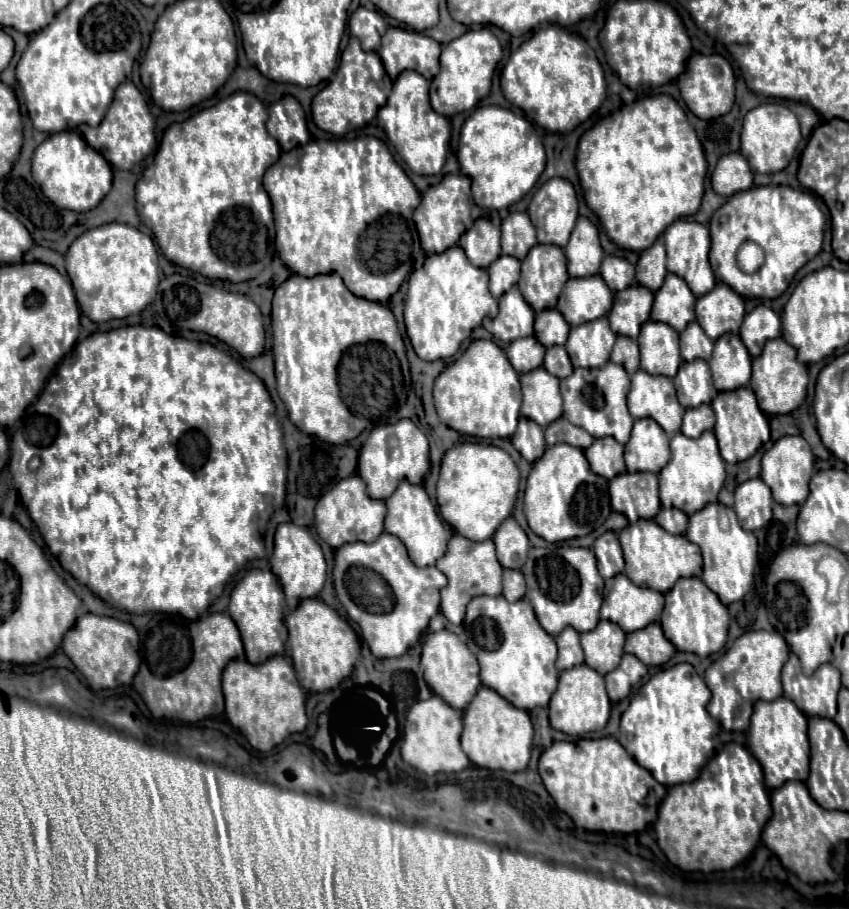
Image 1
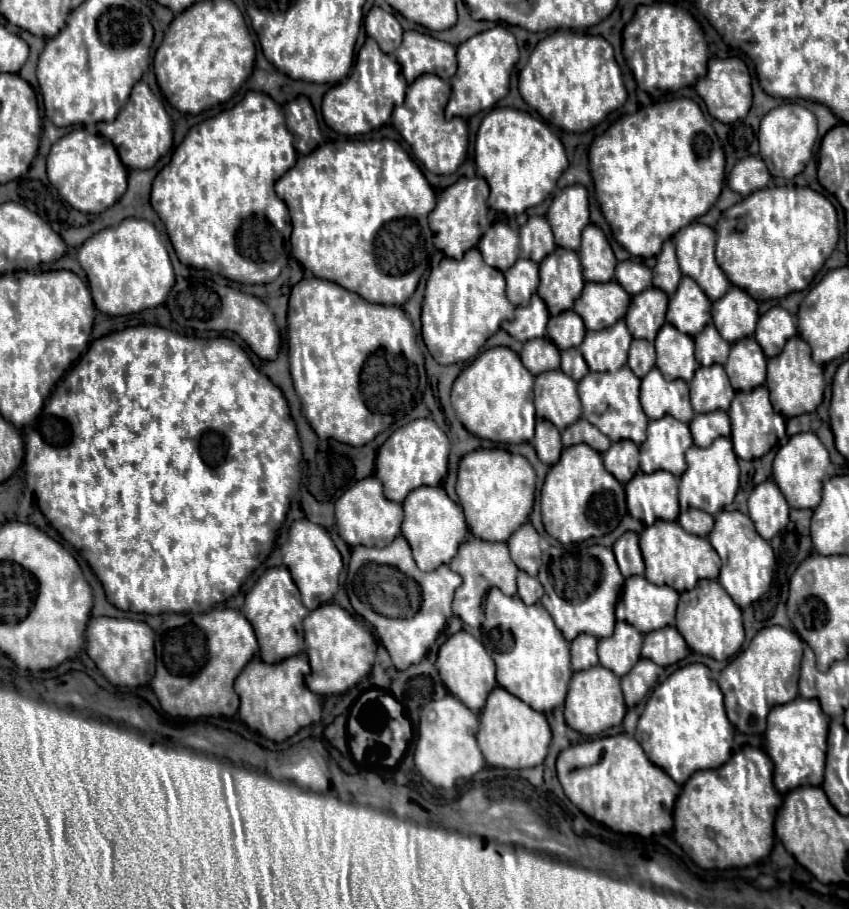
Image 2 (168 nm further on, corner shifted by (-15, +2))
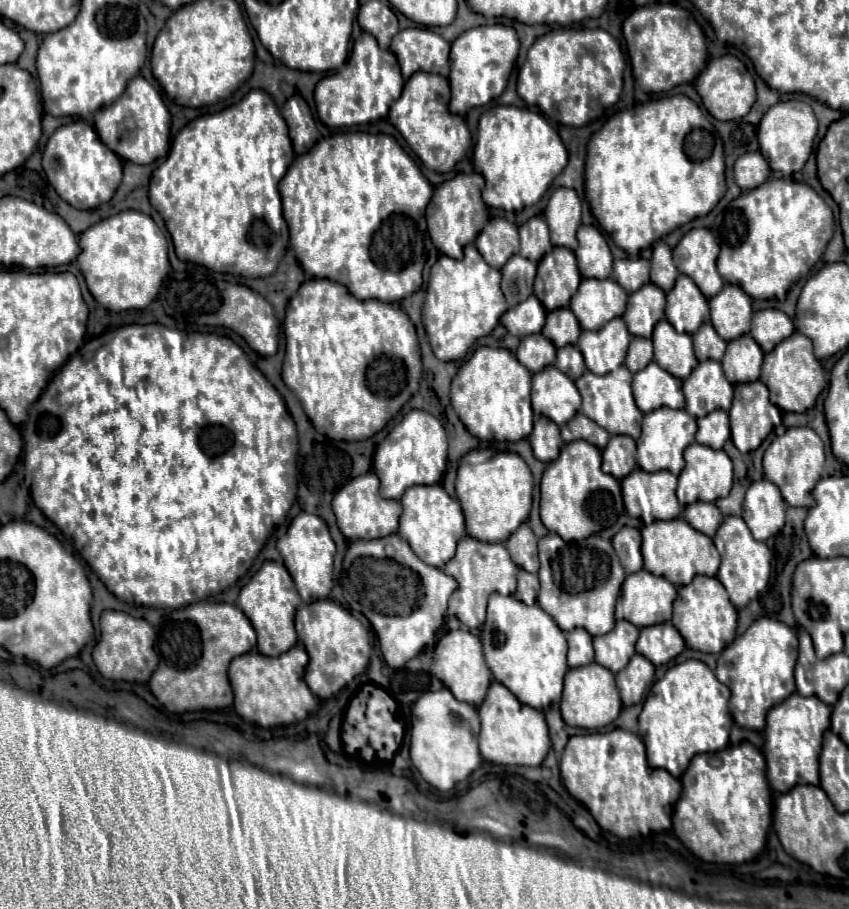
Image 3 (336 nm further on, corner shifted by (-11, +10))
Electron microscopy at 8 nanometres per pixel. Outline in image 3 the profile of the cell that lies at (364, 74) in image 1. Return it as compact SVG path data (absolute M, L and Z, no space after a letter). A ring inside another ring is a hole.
M363 33L351 51L345 67L339 73L323 77L315 87L315 105L319 119L329 127L363 125L383 119L391 101L399 99L403 89L403 77L395 55L387 49L379 49L371 33Z

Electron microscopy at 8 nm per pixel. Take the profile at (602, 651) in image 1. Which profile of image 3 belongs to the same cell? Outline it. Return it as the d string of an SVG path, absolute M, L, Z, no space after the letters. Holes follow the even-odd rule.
M617 621L611 633L593 639L595 661L617 673L633 657L637 637L639 637L639 629L635 625L631 625L629 621Z

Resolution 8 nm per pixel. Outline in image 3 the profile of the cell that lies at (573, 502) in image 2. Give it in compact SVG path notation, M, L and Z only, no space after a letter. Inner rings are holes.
M587 441L563 445L561 455L547 463L541 477L541 521L563 541L583 541L593 533L611 527L623 513L621 483L601 471L601 451Z

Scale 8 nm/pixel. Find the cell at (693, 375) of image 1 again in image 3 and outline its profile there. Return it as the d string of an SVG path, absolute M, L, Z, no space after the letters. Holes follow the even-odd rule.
M719 361L699 363L687 379L683 379L683 393L687 399L687 413L705 417L715 409L729 411L733 399L733 385L723 377Z

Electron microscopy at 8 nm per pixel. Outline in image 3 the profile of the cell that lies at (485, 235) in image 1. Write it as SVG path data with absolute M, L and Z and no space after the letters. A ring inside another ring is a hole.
M495 217L485 225L483 233L479 233L475 245L491 267L501 269L507 259L519 251L517 225L509 223L507 219Z

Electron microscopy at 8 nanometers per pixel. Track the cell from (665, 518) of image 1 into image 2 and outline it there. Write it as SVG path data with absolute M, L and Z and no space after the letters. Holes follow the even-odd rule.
M687 509L679 515L679 525L687 529L689 533L695 533L699 537L707 537L715 525L715 517L709 513L703 513L701 509Z

